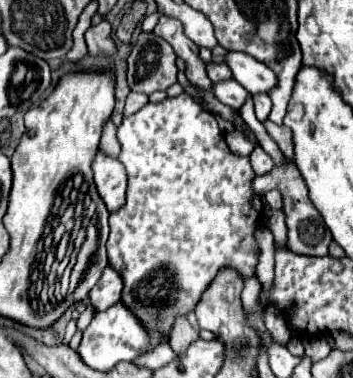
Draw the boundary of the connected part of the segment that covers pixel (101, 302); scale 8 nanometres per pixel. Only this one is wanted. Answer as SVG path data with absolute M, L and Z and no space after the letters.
M106 267L98 285L90 291L90 305L96 311L106 311L108 307L120 301L120 293L122 293L120 275L112 267Z

